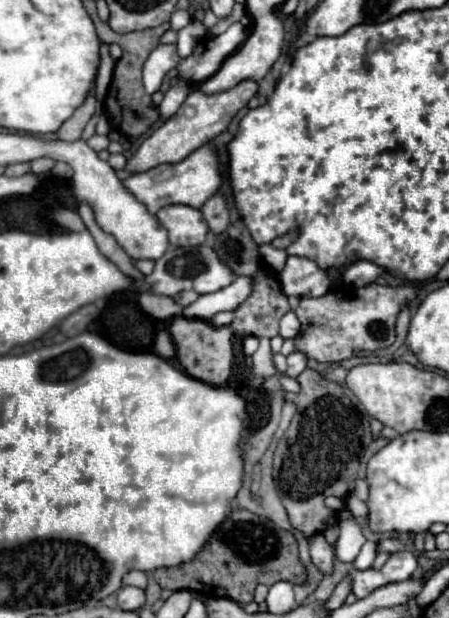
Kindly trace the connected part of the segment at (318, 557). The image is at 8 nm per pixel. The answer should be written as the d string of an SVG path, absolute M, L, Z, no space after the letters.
M321 533L309 535L309 549L311 549L313 563L323 573L331 573L331 567L333 567L333 549L331 549L331 545L325 541L325 537Z

